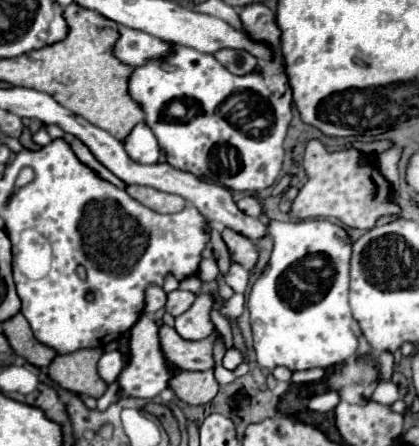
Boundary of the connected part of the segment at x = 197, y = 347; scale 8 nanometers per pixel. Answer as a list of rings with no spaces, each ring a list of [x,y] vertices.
[[[161,325],[159,337],[161,337],[161,349],[171,367],[187,371],[205,371],[215,367],[213,345],[221,337],[219,331],[211,333],[207,339],[201,341],[185,341],[173,327]]]

